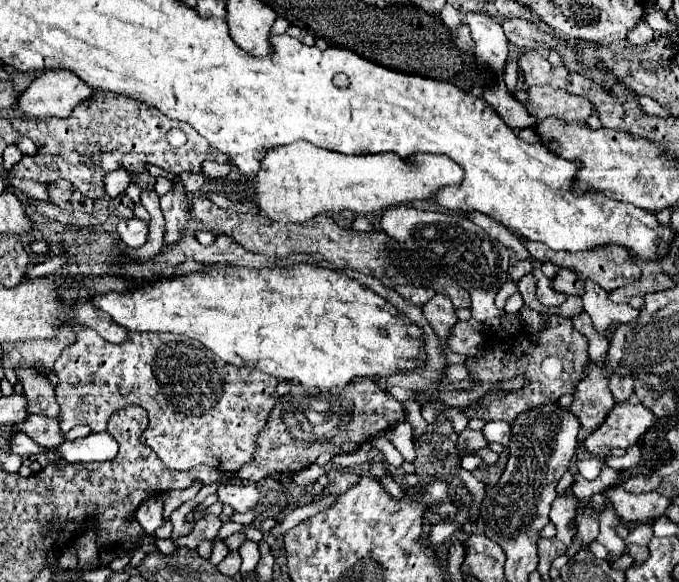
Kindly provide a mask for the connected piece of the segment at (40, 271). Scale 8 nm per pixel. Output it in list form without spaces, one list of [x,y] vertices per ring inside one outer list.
[[[50,256],[44,262],[38,263],[36,268],[32,269],[28,276],[25,276],[22,281],[34,280],[38,277],[48,276],[55,273],[60,267],[65,265],[68,259],[62,256]]]

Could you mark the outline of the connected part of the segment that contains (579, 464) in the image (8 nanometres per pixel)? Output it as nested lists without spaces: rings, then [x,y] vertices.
[[[590,457],[590,459],[576,461],[576,469],[586,479],[596,479],[600,475],[602,467],[606,467],[606,459],[604,457]]]

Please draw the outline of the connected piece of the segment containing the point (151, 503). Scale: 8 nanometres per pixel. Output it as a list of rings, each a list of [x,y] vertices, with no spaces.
[[[154,495],[150,499],[146,499],[138,511],[136,511],[136,521],[140,523],[140,527],[144,529],[144,533],[152,535],[158,527],[164,525],[164,515],[162,515],[162,497]]]

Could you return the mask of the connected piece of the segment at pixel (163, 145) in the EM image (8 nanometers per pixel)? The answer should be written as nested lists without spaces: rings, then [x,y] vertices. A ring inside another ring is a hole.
[[[96,91],[94,99],[88,103],[80,103],[68,119],[10,119],[12,127],[18,133],[28,135],[36,145],[34,157],[22,157],[10,171],[12,177],[32,179],[42,183],[52,183],[56,179],[70,181],[78,191],[92,197],[94,201],[104,199],[104,175],[116,169],[124,169],[128,173],[144,173],[146,165],[156,165],[164,171],[172,173],[200,173],[202,163],[216,161],[228,163],[228,155],[222,155],[218,149],[210,147],[206,139],[202,139],[196,131],[188,133],[188,125],[166,119],[158,109],[138,103],[134,99],[126,99],[122,95],[110,91]],[[178,127],[186,133],[186,145],[174,149],[166,133]]]

